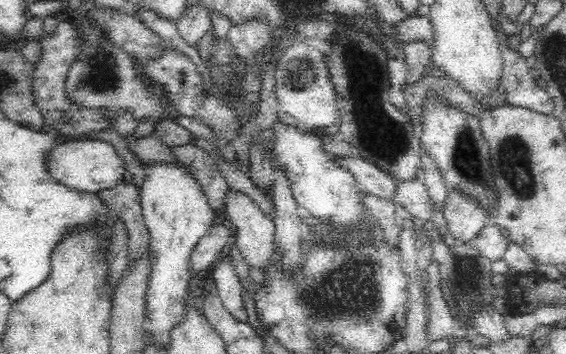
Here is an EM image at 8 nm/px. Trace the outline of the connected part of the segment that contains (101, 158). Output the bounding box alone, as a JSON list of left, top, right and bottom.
[47,140,126,193]

